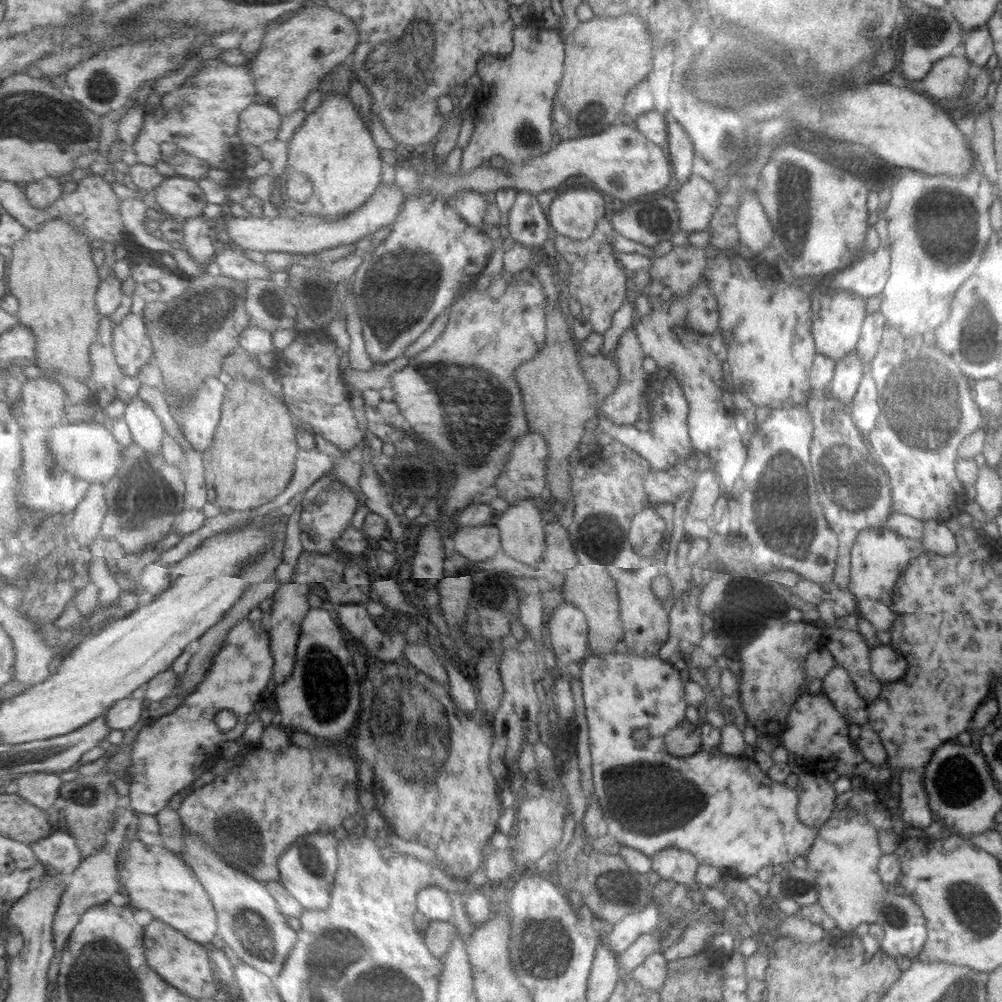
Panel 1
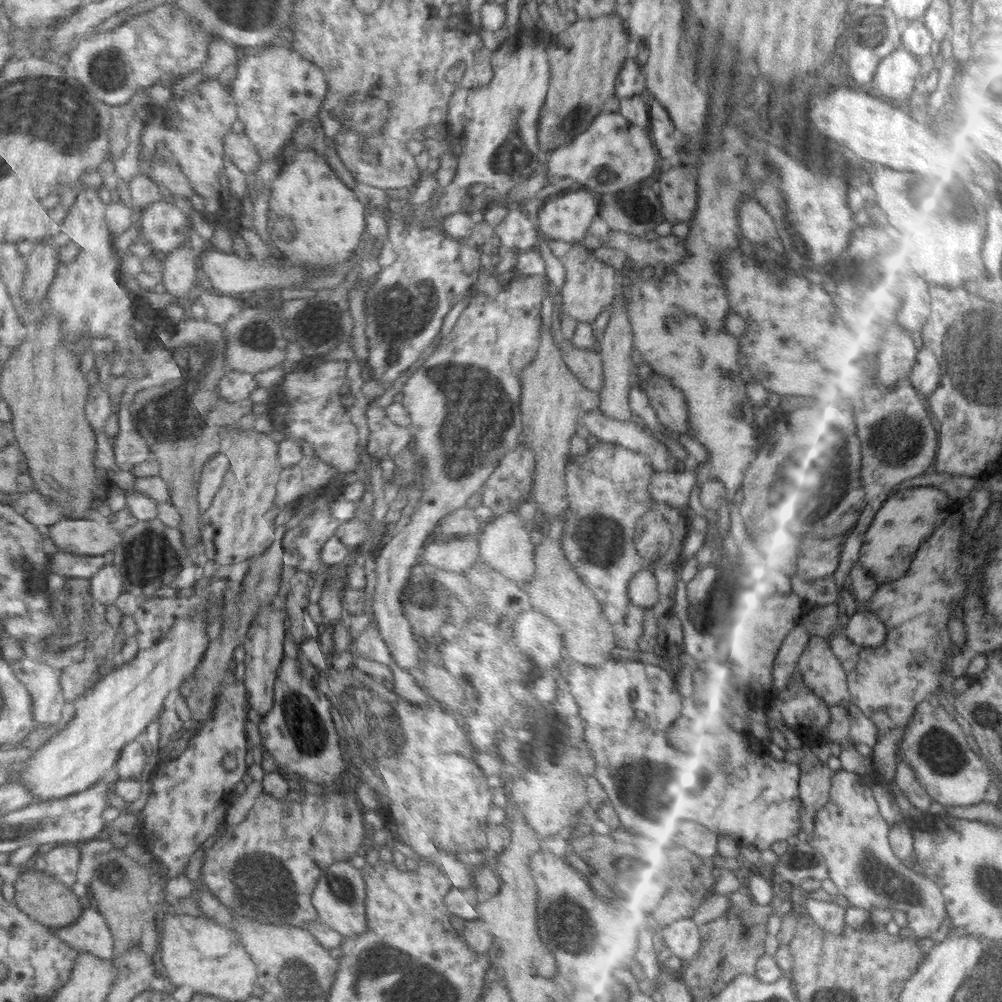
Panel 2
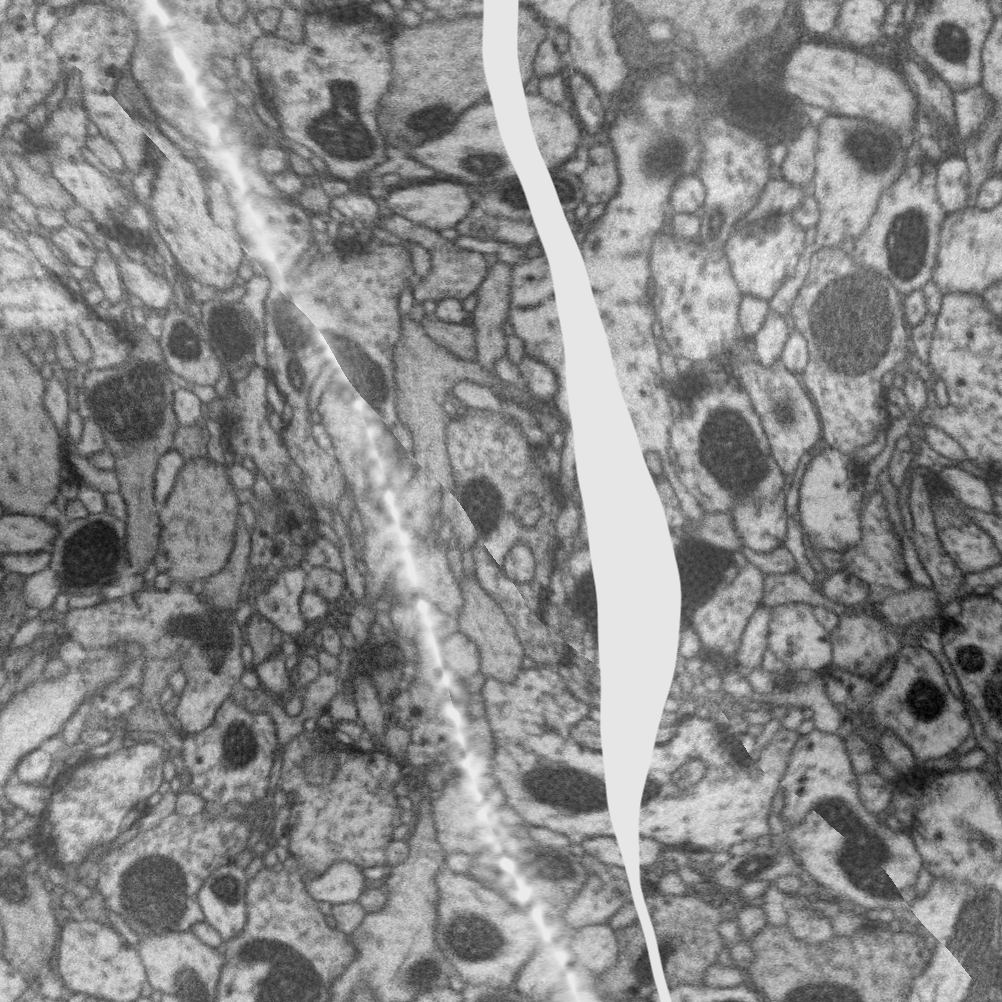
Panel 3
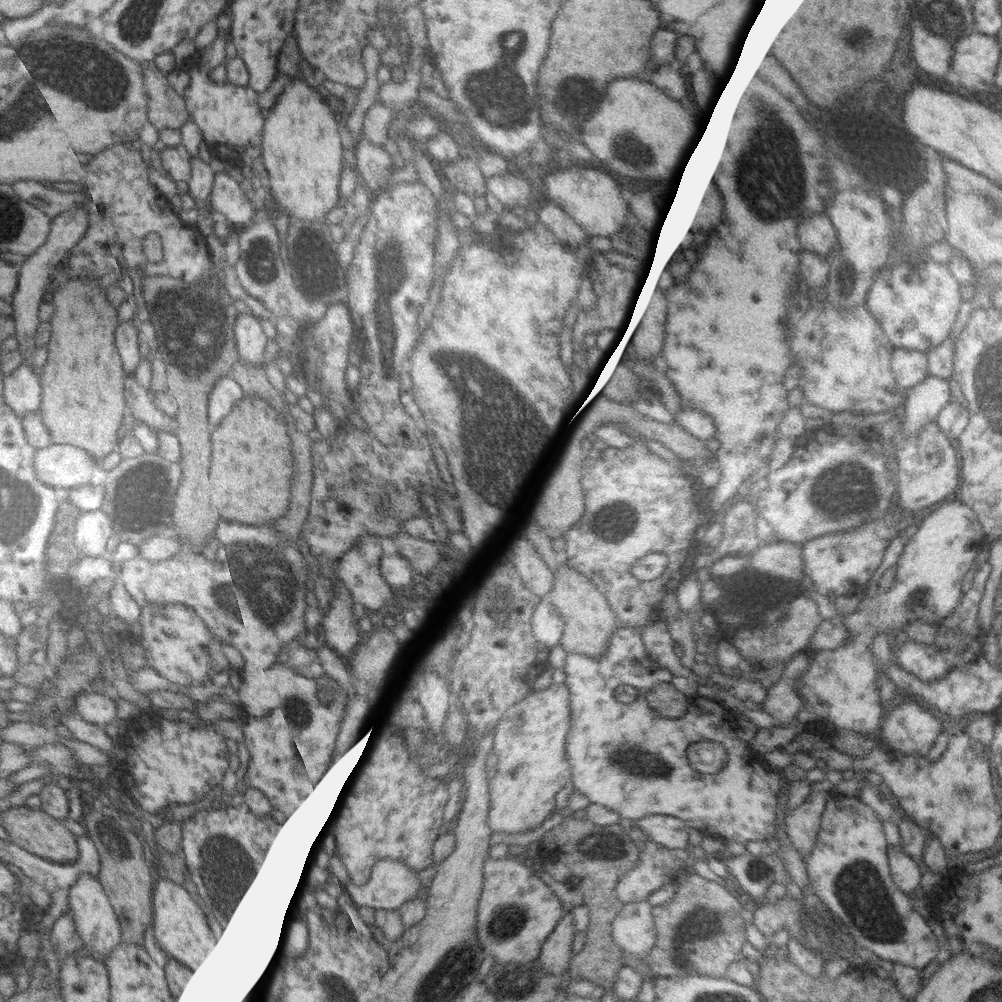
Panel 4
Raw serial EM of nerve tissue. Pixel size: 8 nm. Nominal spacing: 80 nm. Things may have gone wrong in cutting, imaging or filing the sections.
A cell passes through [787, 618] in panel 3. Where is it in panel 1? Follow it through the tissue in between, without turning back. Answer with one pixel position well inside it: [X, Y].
[838, 686]

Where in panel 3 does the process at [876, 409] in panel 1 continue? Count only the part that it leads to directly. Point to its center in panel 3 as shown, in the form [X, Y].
[796, 355]

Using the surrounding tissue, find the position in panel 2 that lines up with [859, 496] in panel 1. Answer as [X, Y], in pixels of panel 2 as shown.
[904, 457]

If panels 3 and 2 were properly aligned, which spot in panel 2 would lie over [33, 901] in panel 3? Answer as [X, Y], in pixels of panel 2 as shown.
[136, 895]

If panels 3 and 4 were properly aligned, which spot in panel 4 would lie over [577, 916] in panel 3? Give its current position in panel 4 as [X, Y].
[618, 894]

